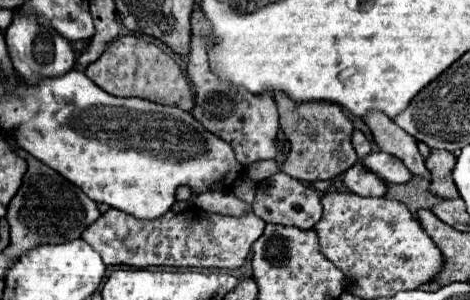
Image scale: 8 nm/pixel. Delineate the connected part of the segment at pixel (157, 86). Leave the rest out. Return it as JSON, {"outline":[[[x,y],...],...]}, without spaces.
{"outline":[[[135,35],[113,39],[101,53],[101,57],[85,69],[85,73],[93,83],[97,83],[103,91],[111,95],[143,97],[161,105],[175,105],[183,111],[191,111],[195,107],[189,81],[183,75],[181,67],[175,63],[175,59],[155,43],[149,43]]]}

